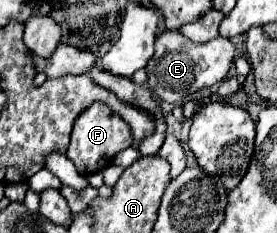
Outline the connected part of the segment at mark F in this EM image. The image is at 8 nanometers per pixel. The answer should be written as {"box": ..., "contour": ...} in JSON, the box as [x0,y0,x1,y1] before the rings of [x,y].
{"box":[66,102,132,176],"contour":[[[92,102],[74,120],[72,138],[70,138],[70,146],[68,146],[66,154],[74,162],[78,174],[90,176],[90,174],[96,174],[96,172],[108,168],[112,164],[114,156],[118,152],[126,150],[128,146],[132,146],[132,134],[130,134],[128,124],[118,114],[114,114],[108,104]]]}

